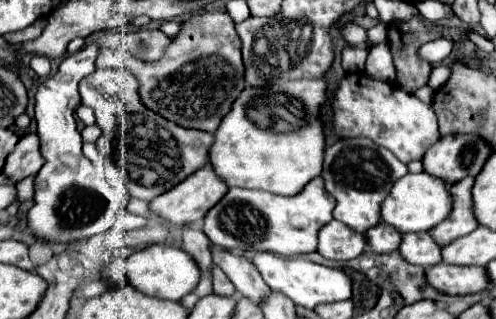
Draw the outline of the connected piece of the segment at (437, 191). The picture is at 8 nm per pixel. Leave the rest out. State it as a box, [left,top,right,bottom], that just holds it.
[381,172,451,234]

